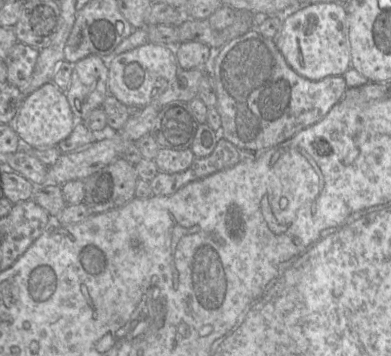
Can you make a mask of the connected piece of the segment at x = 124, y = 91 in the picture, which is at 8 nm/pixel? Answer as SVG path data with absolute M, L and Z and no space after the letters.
M148 42L108 60L109 94L126 106L147 106L157 99L175 80L180 69L175 47Z

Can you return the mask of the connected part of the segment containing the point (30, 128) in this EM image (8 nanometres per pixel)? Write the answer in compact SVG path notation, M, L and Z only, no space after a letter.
M48 82L24 98L13 122L13 128L23 146L52 148L66 139L72 132L76 119L66 93L54 83Z

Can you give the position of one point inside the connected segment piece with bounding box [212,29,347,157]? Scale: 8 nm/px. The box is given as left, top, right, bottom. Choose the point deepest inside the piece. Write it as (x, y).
(262, 102)

